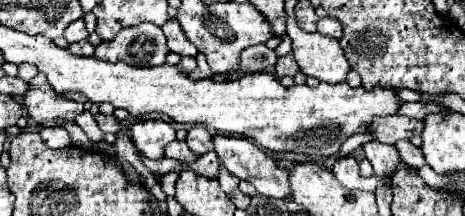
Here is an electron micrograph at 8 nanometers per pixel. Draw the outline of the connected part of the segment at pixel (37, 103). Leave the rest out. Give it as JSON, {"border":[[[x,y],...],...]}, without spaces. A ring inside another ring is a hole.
{"border":[[[39,72],[27,83],[29,89],[23,95],[23,105],[29,113],[31,119],[35,119],[37,123],[41,121],[49,121],[49,119],[67,119],[73,121],[77,115],[81,115],[83,103],[79,101],[71,101],[65,99],[63,95],[59,95],[49,83],[44,73]]]}

